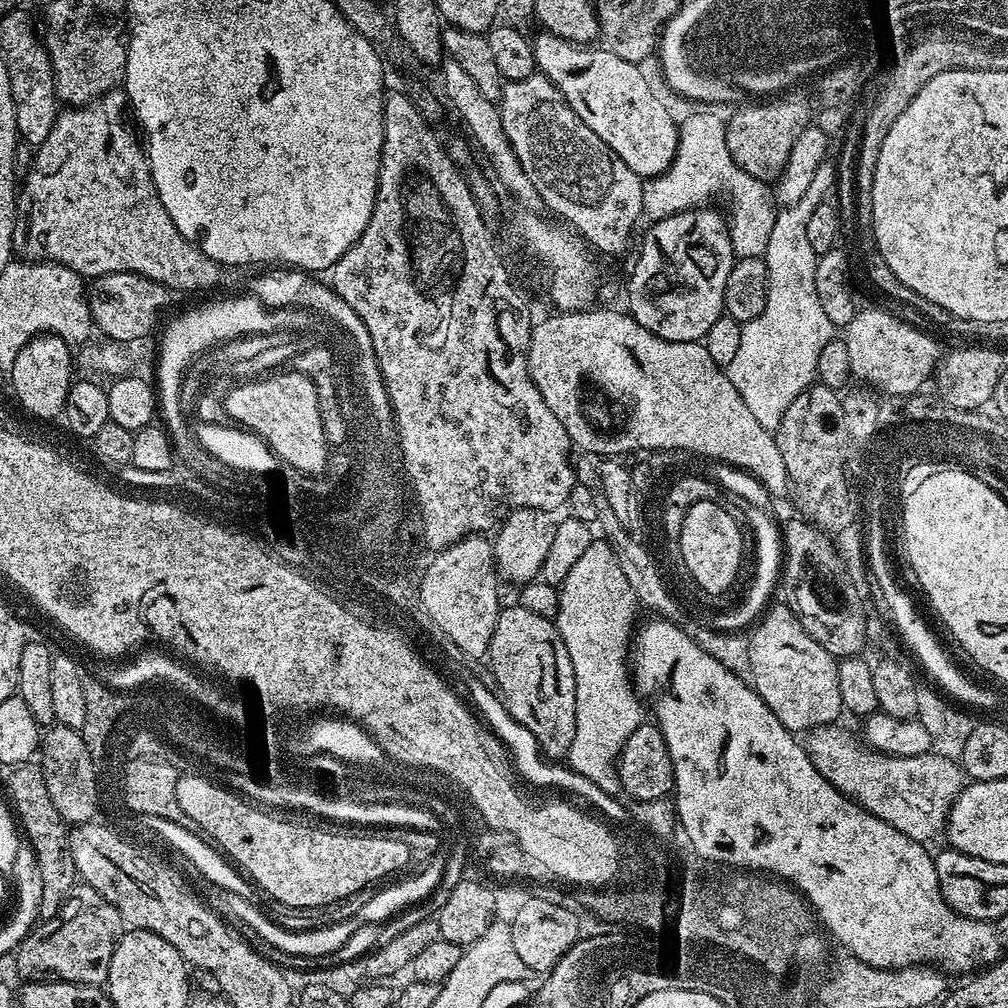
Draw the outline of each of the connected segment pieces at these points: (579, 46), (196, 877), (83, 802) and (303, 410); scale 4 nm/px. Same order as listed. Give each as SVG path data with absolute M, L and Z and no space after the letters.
M547 30L539 34L540 37L532 40L539 75L554 82L574 114L578 114L634 174L651 178L665 171L678 146L678 120L668 113L664 105L667 103L649 89L638 64L624 61L603 46L592 48L596 46L564 40Z
M169 851L167 853L168 860L167 863L177 868L179 875L183 877L185 881L193 889L198 890L200 888L199 895L203 897L205 901L213 909L219 910L221 913L229 912L236 920L241 920L248 928L253 928L262 939L268 944L273 944L276 948L281 948L284 952L290 952L286 954L291 954L296 958L328 958L333 954L331 952L336 952L352 935L357 935L358 925L355 919L350 919L342 921L340 924L326 925L325 928L319 929L317 931L287 931L280 927L279 924L267 919L261 912L261 909L257 907L251 899L246 897L239 897L238 894L231 893L230 890L222 889L221 886L216 886L214 884L207 883L205 881L202 870L198 870L198 866L194 866L194 862L190 862L190 858L186 858L181 852Z
M56 724L49 727L42 736L42 767L46 778L46 790L58 814L69 826L87 824L93 811L93 781L95 770L91 768L94 759L90 745L84 741L79 728Z
M293 370L280 372L277 376L264 376L261 380L245 379L240 386L234 386L223 393L222 403L228 412L231 421L234 421L242 429L256 433L268 444L277 457L297 473L302 469L317 469L323 464L324 458L324 434L320 433L319 415L316 404L319 395L313 395L314 382L303 377Z

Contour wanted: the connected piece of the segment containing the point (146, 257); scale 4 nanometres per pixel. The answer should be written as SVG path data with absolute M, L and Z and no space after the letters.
M109 94L99 102L68 106L57 115L54 130L50 130L50 134L46 134L46 142L42 142L36 148L36 157L32 168L28 171L28 175L23 177L22 187L18 192L18 215L12 233L13 249L25 261L52 261L79 272L84 278L104 276L108 272L133 272L164 285L173 293L208 292L221 282L222 272L224 272L223 265L210 259L206 254L202 254L202 250L198 250L198 246L190 243L178 230L178 226L174 226L170 214L166 214L166 206L162 206L162 202L158 198L158 190L154 186L152 167L148 164L145 149L142 147L141 141L140 144L136 141L135 134L120 121L120 104L114 97L115 95Z

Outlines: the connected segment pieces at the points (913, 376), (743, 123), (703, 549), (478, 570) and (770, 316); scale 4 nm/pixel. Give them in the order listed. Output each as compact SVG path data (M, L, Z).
M880 308L857 311L854 319L843 329L842 339L850 354L850 370L857 381L892 396L908 398L919 393L924 383L933 379L942 351L924 332L912 324L883 312Z
M792 94L765 99L768 100L765 104L748 104L726 120L727 152L732 155L737 166L746 170L746 174L765 182L780 179L790 158L790 150L794 150L794 142L798 142L802 130L810 127L814 116L814 108L802 97L788 95Z
M715 500L695 502L685 514L678 535L680 556L684 559L693 582L712 596L726 591L735 582L736 575L740 572L740 559L744 556L741 521L736 521L721 504Z
M473 534L463 536L449 548L442 548L439 551L440 559L427 564L428 577L424 580L424 603L432 612L432 616L443 625L444 631L460 644L461 651L467 659L483 661L487 657L488 647L494 638L494 626L498 626L502 607L502 601L500 601L502 580L496 571L496 550L493 541L487 535Z
M831 159L824 160L802 198L777 211L774 231L762 257L768 271L766 310L744 325L738 354L726 370L730 382L734 382L734 390L738 390L750 414L754 414L767 432L775 433L794 398L814 383L818 354L822 354L822 346L834 338L834 325L826 318L826 310L822 310L822 302L818 302L818 290L814 290L818 257L810 250L806 226L814 209L825 203L827 196L824 195L835 189L837 179L837 165Z

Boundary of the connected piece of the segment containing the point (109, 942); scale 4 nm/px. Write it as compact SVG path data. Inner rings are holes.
M77 883L64 900L59 916L37 923L14 952L16 972L21 981L33 978L55 978L79 984L103 985L108 979L110 958L126 931L118 910L98 890Z

